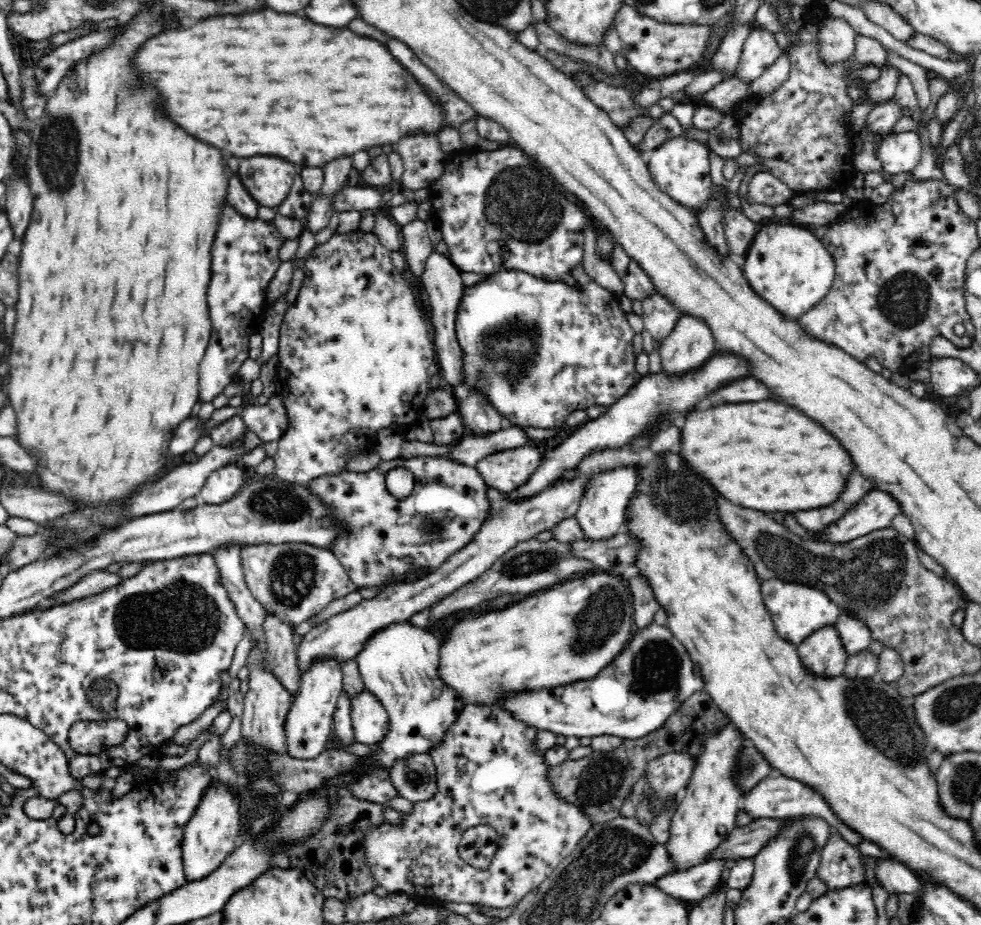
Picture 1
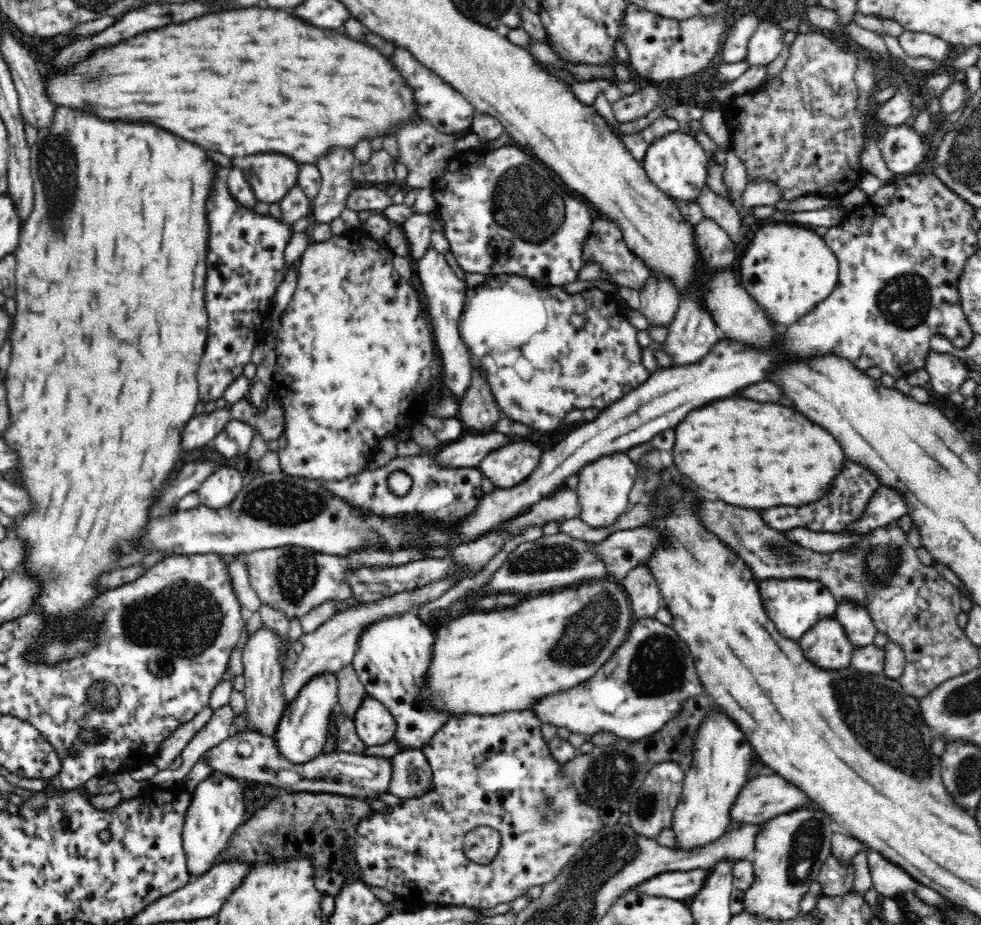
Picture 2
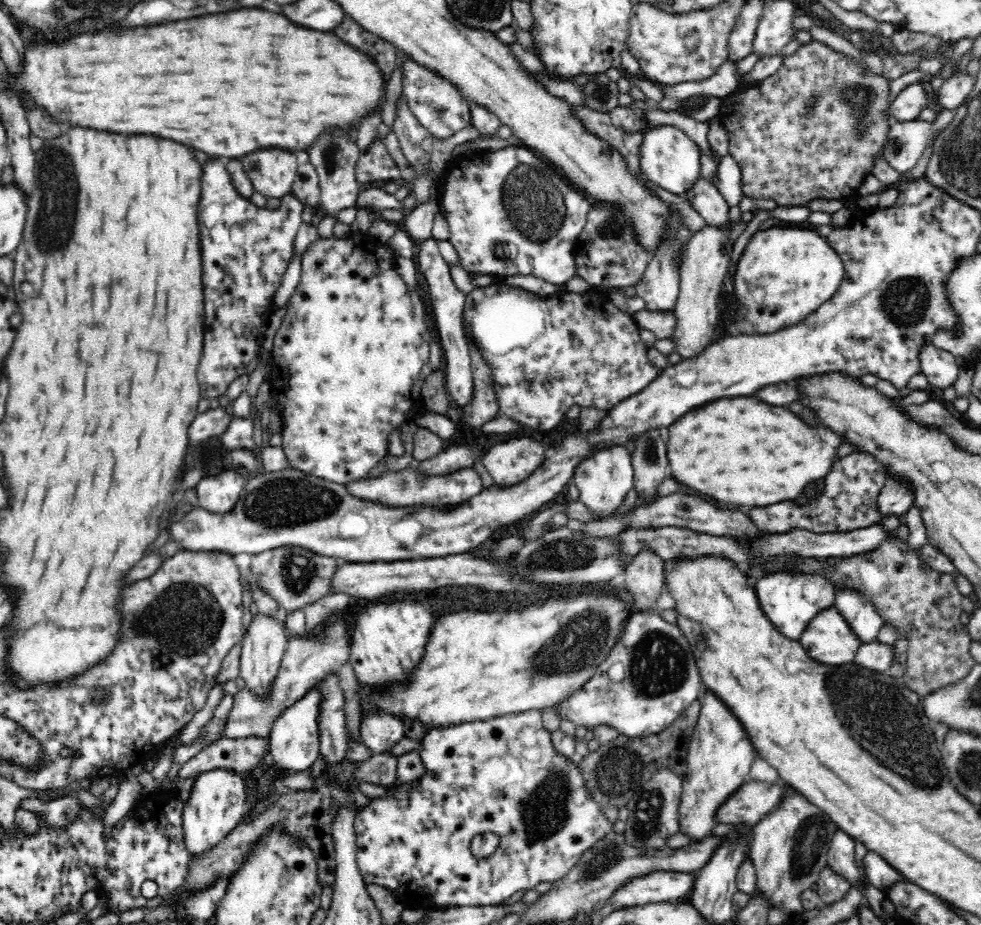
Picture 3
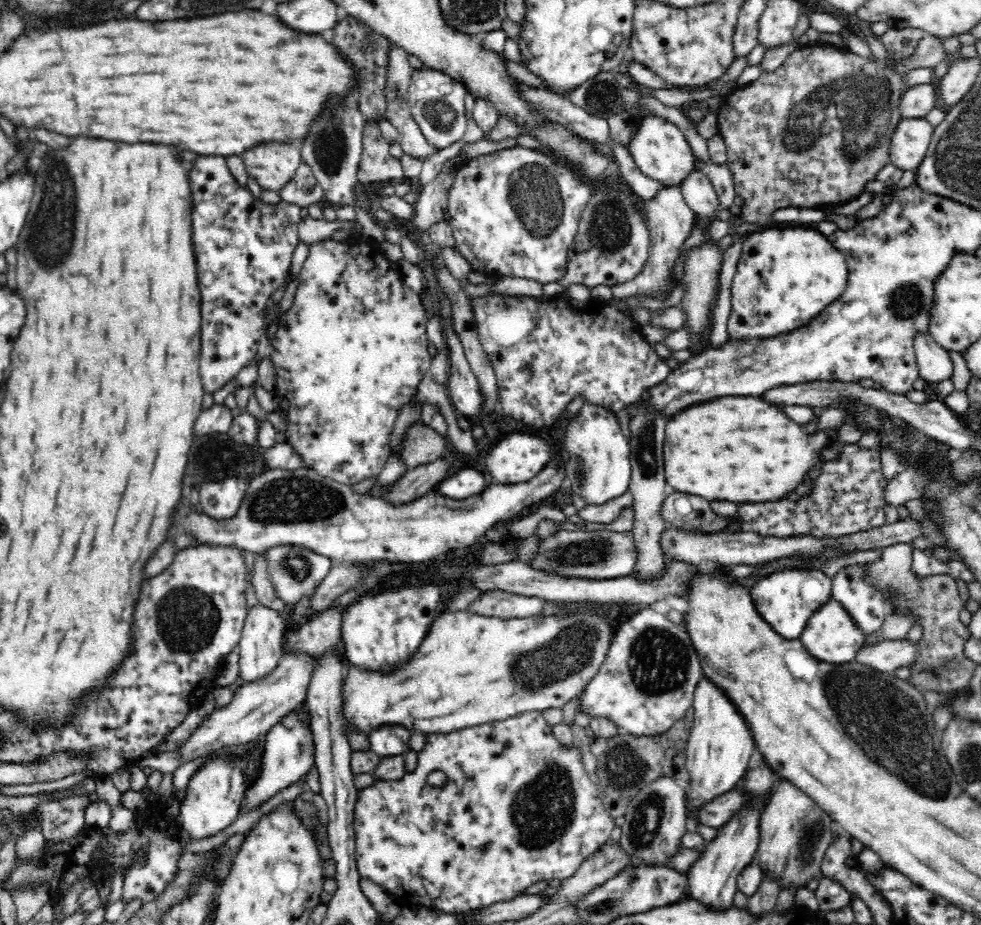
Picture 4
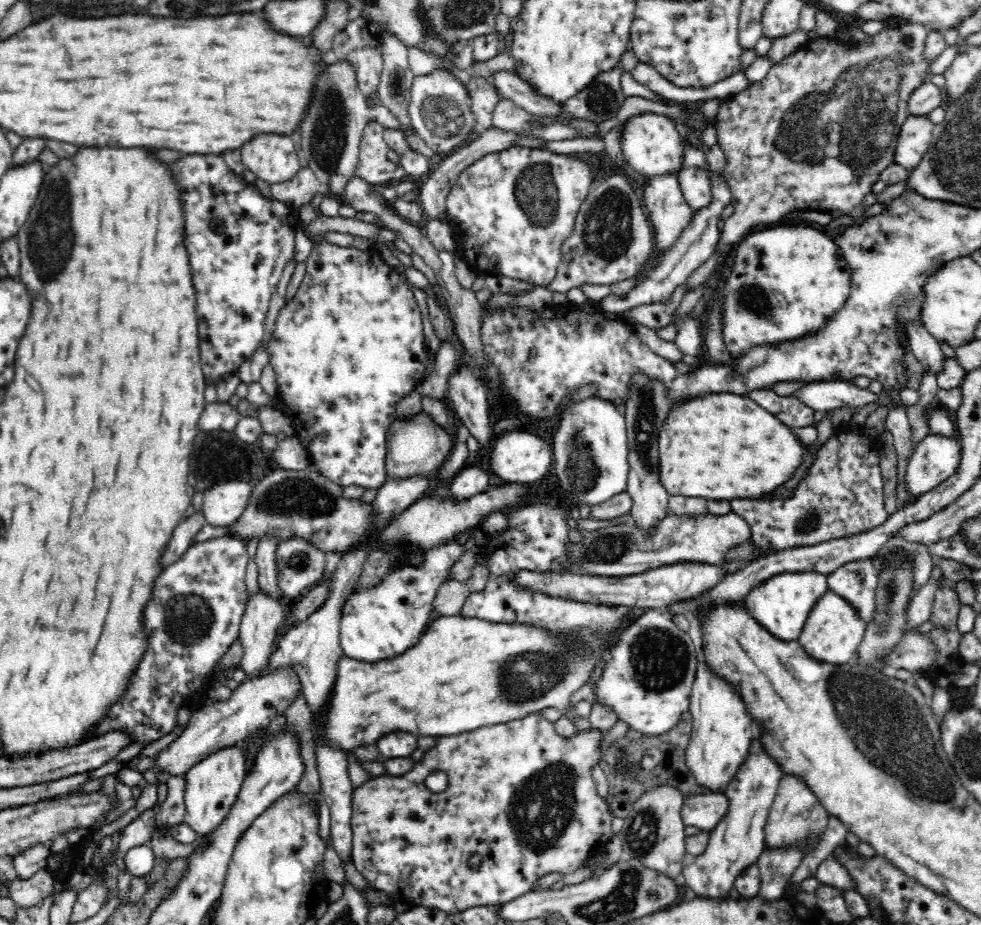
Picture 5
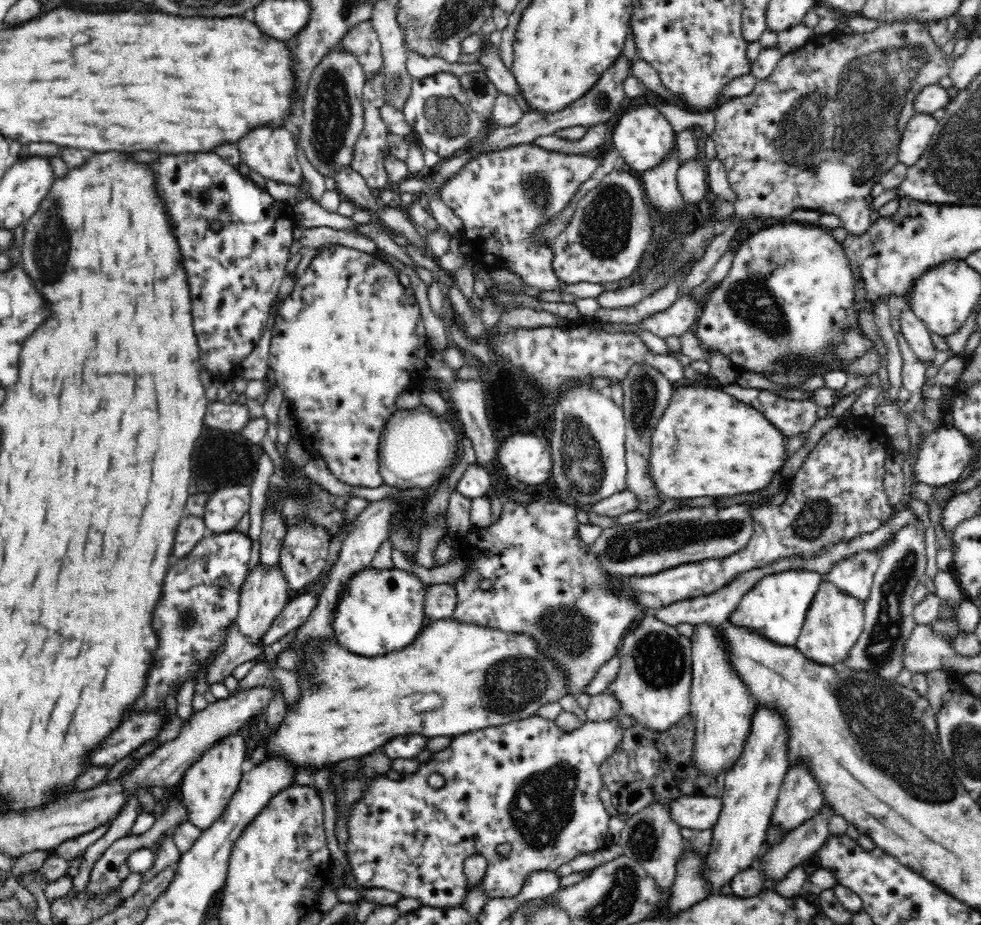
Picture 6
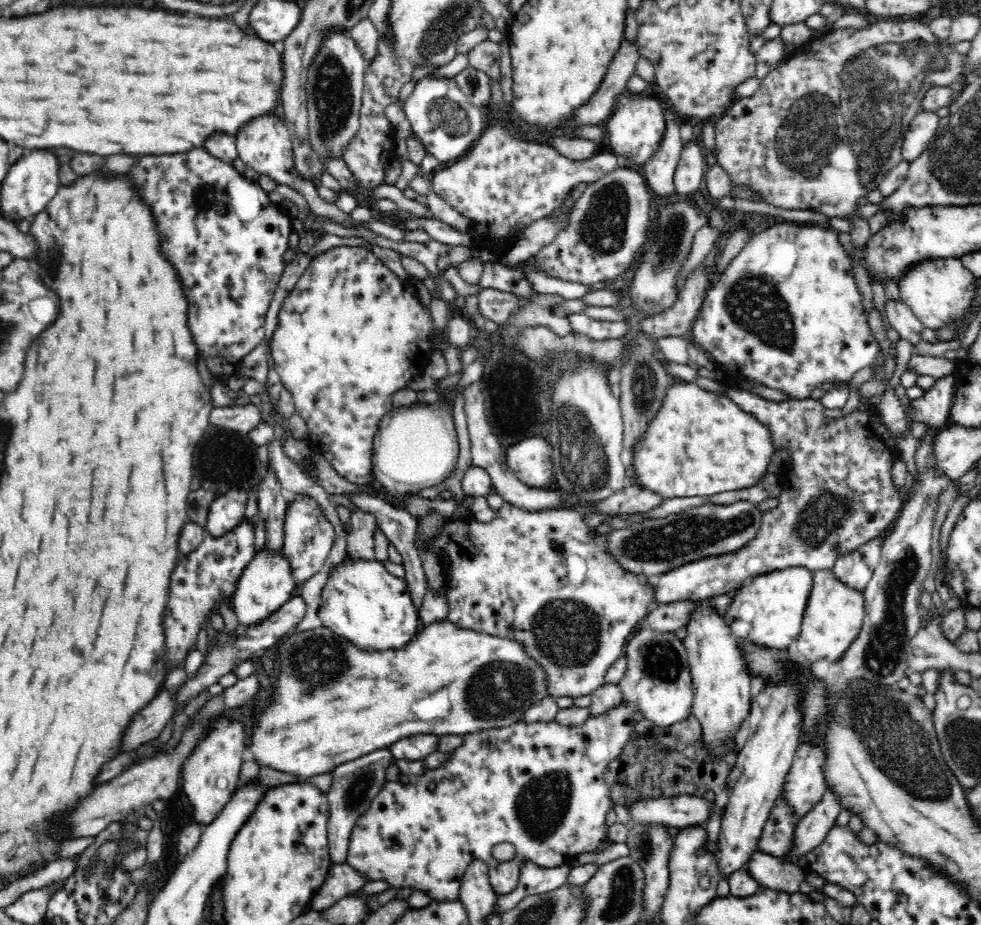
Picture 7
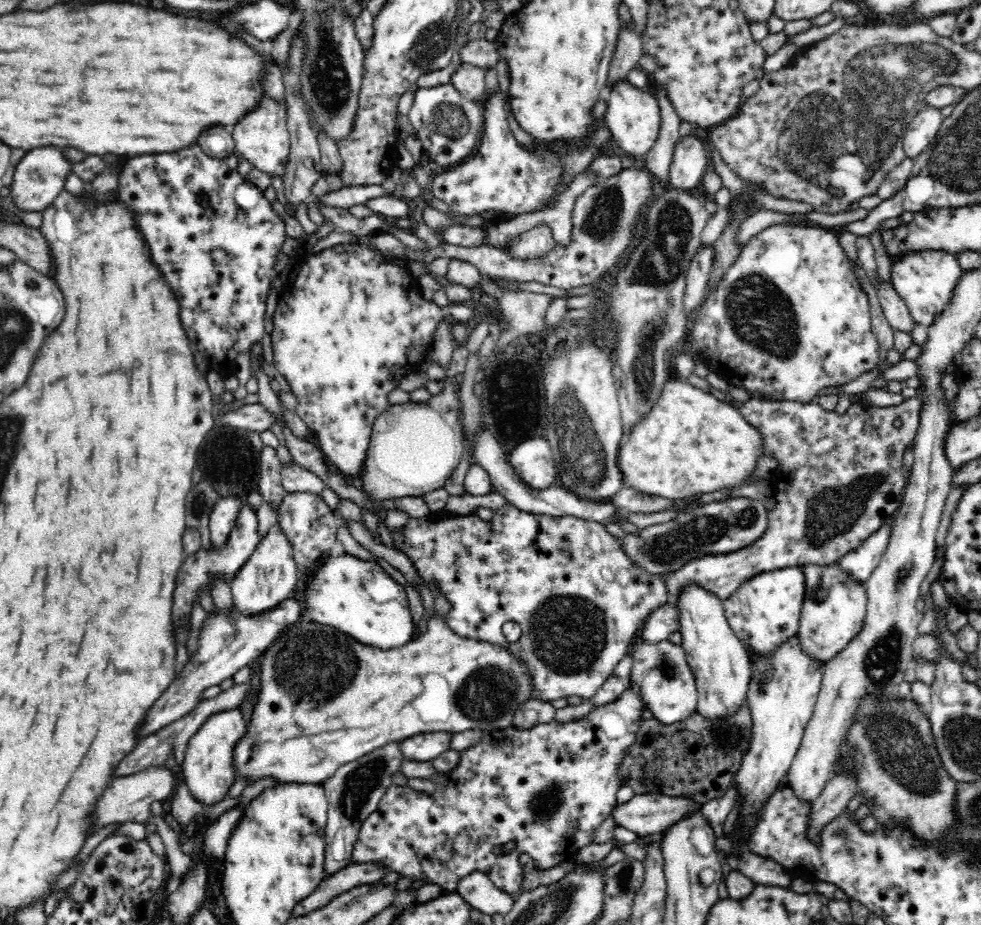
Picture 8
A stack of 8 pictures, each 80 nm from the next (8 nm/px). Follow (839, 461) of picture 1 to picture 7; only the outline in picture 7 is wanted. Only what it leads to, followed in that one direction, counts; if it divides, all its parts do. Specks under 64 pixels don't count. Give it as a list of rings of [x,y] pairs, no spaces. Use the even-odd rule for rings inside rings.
[[[674,380],[644,438],[634,444],[632,451],[634,484],[672,498],[708,497],[730,492],[732,486],[736,490],[758,484],[768,472],[768,462],[776,447],[770,430],[754,415],[742,411],[726,394],[716,396],[696,383]]]

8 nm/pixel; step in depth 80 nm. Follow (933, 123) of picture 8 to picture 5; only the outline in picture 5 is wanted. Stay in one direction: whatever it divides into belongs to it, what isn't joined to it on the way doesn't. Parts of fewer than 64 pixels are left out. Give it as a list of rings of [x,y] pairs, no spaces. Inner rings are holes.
[[[910,115],[903,123],[895,146],[895,162],[908,170],[918,166],[930,145],[935,124],[927,115]]]

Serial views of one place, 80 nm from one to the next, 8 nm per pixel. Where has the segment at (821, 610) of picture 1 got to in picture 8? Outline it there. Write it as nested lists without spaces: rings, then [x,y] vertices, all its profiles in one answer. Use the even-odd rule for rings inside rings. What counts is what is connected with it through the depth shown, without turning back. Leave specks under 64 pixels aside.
[[[798,567],[770,570],[756,574],[744,581],[733,594],[724,599],[724,612],[730,628],[734,634],[746,644],[751,651],[767,654],[774,650],[778,644],[786,642],[790,636],[799,631],[799,620],[804,603],[804,573]]]

